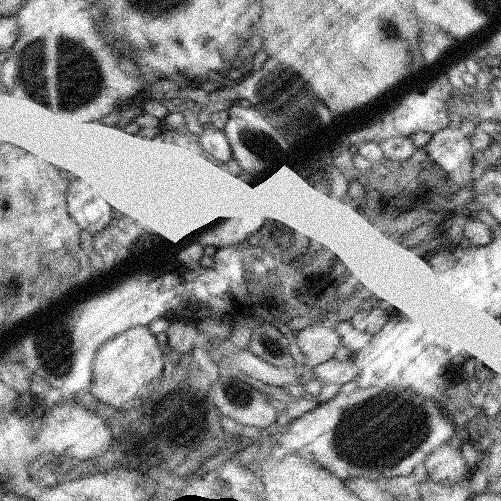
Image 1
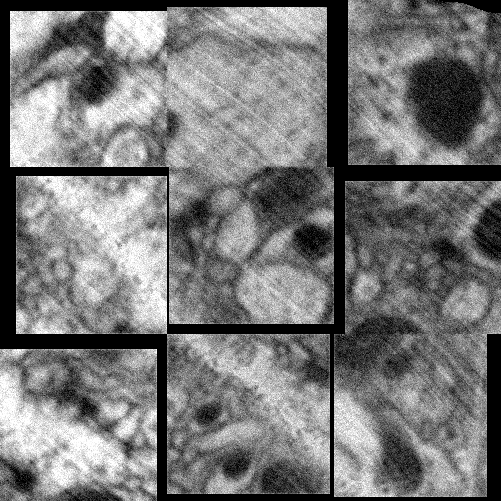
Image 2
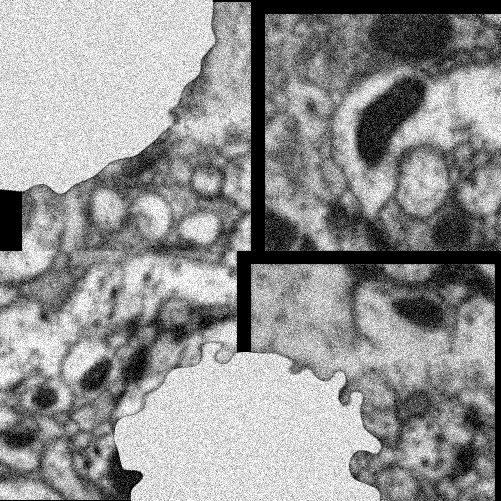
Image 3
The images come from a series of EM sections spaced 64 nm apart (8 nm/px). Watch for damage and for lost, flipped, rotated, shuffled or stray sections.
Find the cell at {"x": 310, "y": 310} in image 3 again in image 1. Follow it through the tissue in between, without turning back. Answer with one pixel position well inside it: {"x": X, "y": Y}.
{"x": 348, "y": 29}

